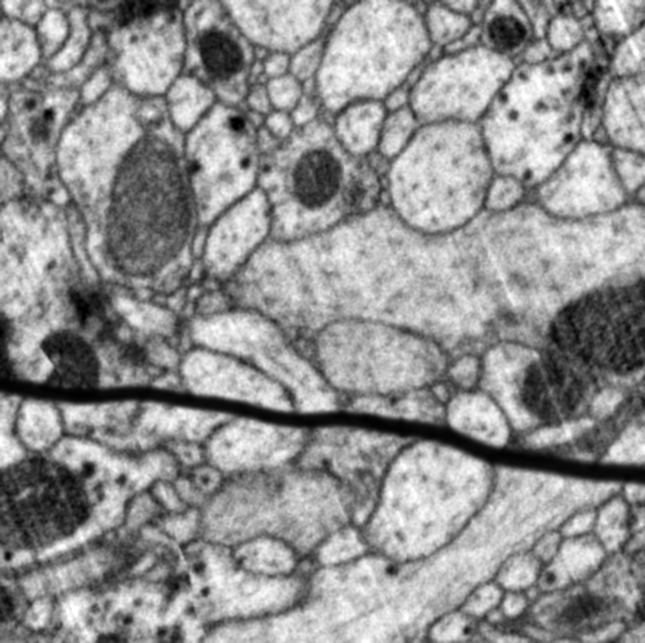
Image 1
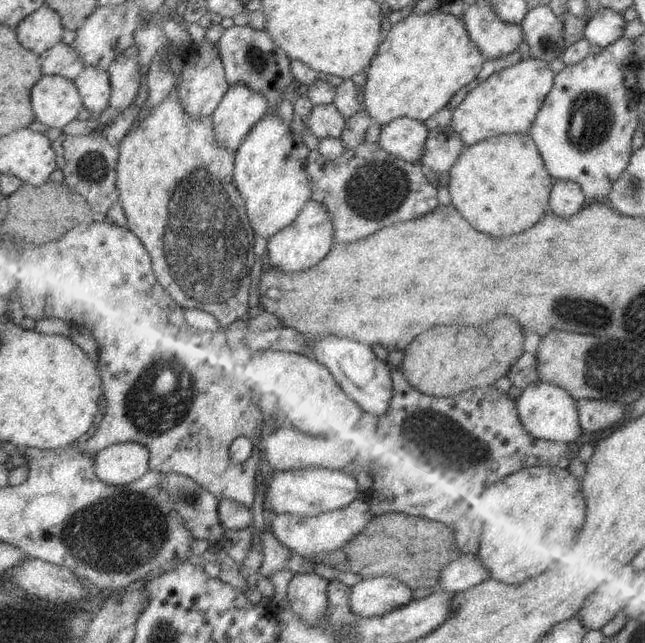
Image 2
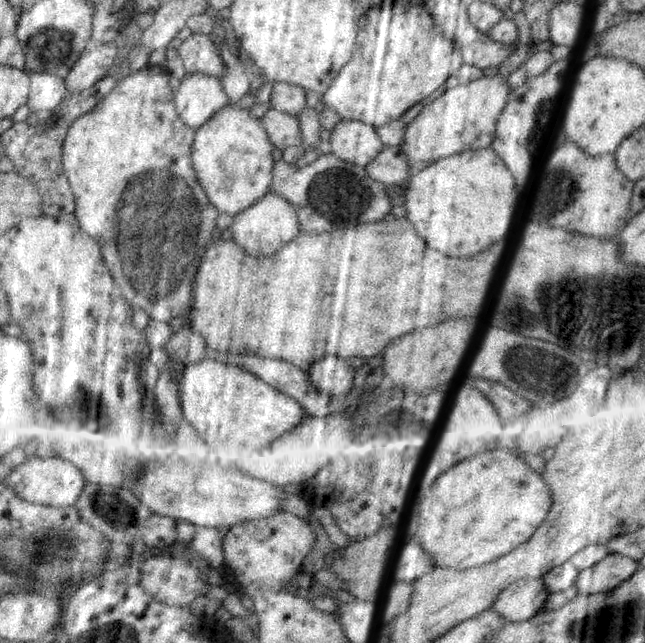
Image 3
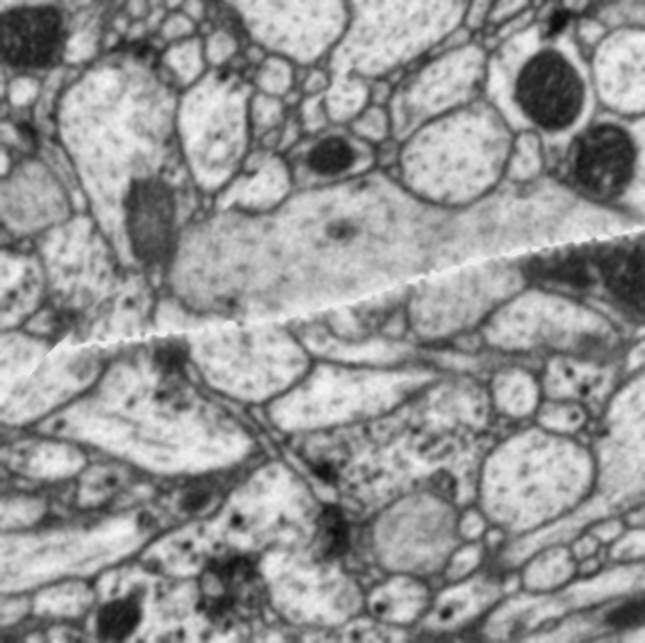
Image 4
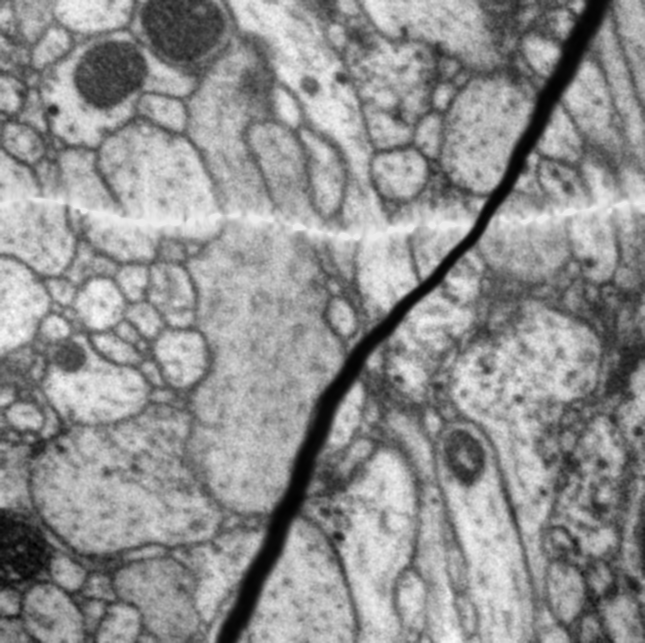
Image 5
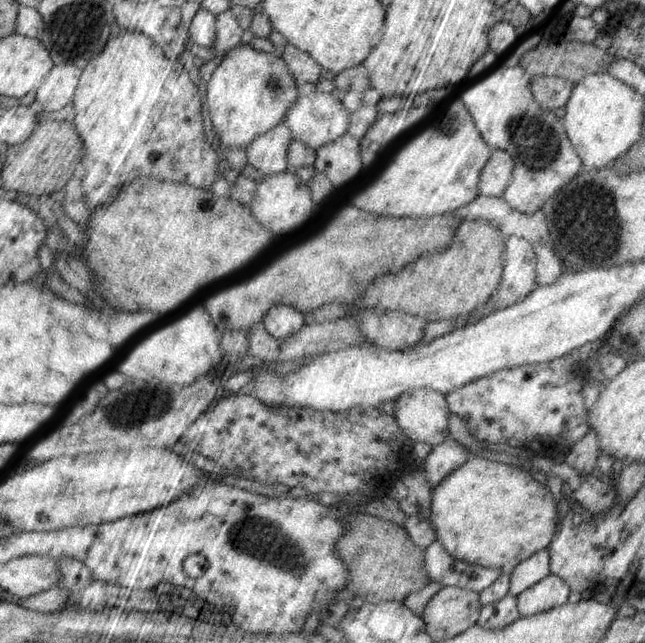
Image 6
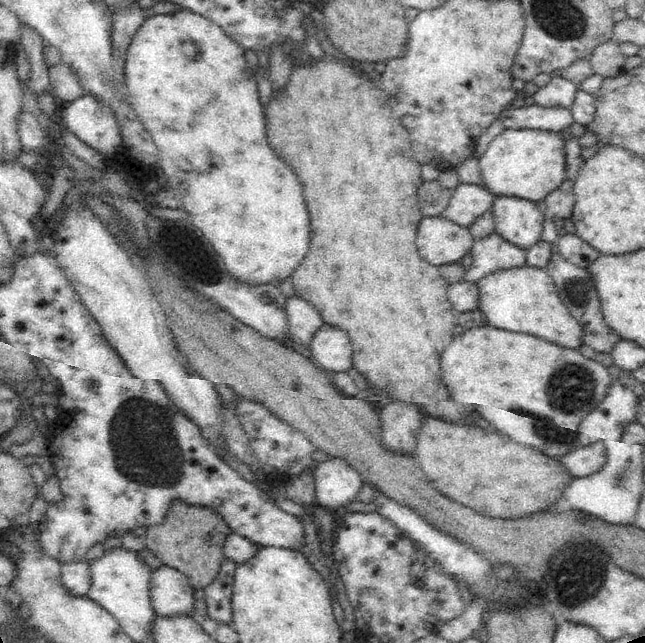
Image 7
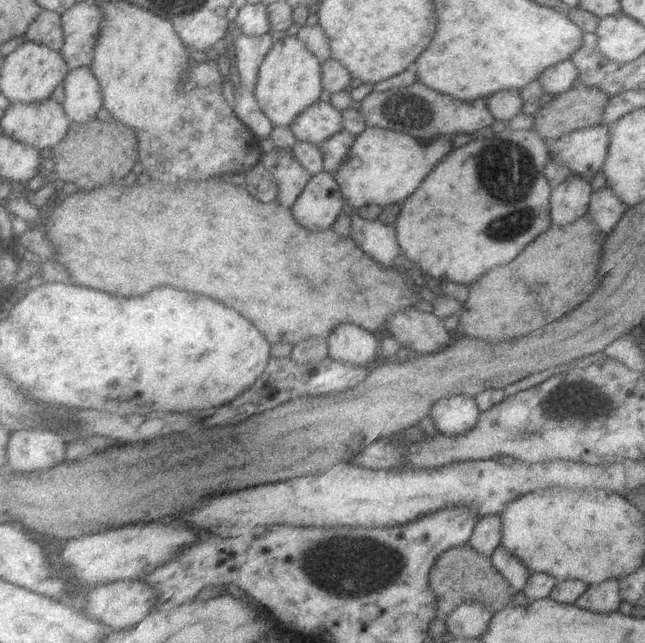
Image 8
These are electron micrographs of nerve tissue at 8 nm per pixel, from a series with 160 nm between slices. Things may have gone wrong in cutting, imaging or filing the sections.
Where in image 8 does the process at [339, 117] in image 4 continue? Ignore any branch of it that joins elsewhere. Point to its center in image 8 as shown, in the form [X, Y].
[322, 121]

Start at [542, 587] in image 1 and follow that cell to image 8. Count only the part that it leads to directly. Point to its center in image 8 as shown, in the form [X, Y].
[604, 598]

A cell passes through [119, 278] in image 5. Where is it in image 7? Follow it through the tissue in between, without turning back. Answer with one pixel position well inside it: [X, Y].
[493, 254]

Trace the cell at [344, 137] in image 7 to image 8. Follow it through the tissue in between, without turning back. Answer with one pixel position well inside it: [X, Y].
[213, 236]

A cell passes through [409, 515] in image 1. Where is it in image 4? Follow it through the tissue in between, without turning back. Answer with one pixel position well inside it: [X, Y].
[531, 478]

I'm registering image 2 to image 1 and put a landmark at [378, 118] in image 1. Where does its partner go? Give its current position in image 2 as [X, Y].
[434, 135]

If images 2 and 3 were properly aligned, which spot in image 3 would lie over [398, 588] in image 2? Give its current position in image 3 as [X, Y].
[366, 605]

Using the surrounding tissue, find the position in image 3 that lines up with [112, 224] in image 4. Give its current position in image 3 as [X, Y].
[103, 225]

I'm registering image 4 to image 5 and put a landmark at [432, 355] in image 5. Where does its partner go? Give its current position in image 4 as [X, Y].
[307, 458]

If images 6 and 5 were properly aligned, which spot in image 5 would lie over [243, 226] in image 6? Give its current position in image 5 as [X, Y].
[202, 392]

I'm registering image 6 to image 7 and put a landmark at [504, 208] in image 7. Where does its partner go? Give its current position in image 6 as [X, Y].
[283, 123]

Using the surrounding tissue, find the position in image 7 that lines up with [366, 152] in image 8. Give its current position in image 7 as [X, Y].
[512, 264]

